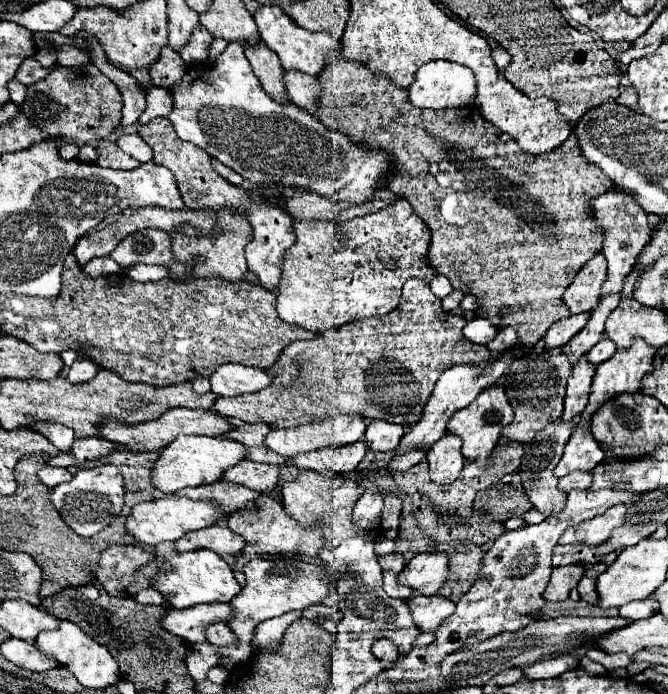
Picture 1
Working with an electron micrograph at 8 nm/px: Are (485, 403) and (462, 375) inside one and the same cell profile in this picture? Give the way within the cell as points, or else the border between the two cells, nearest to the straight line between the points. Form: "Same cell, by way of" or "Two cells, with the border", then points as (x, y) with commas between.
Two cells, with the border (448, 433), (448, 422), (452, 419), (452, 416), (456, 412), (459, 412), (460, 410), (462, 410), (462, 408), (469, 406), (486, 388), (499, 384)

